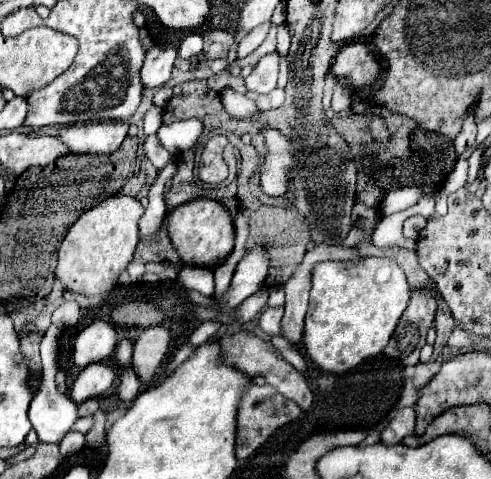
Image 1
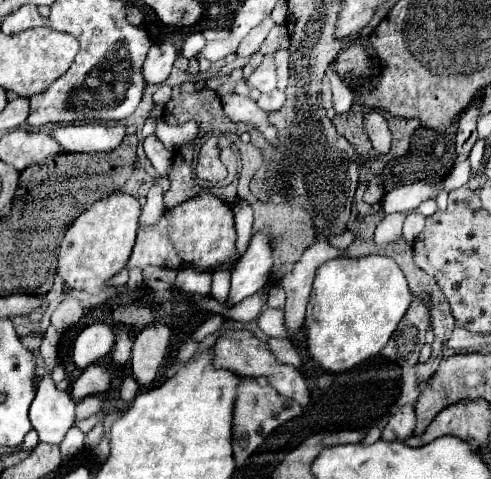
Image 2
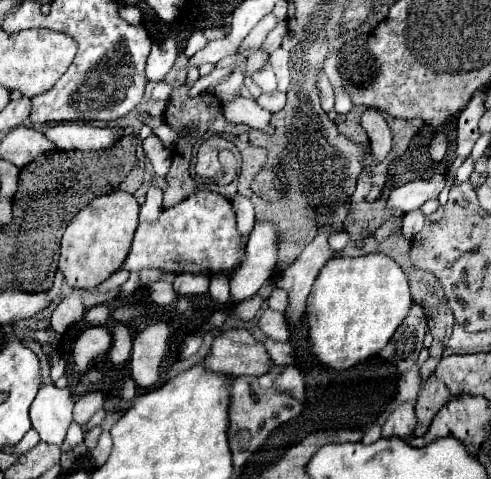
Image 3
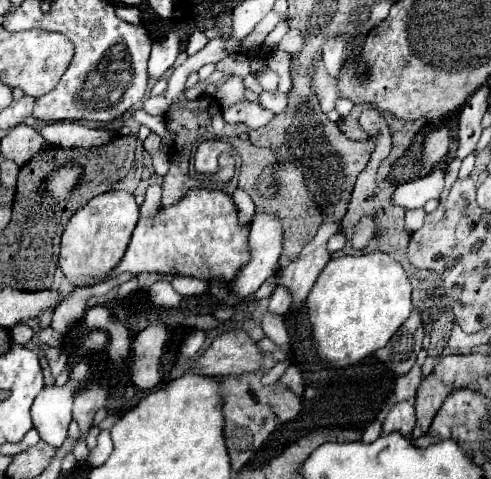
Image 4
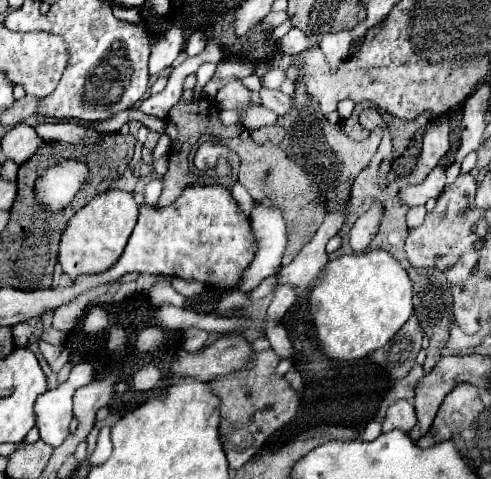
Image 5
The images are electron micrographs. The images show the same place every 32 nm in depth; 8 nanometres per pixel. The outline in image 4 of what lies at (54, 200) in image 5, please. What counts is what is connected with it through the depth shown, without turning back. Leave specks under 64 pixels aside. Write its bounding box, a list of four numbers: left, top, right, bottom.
[48,166,80,200]

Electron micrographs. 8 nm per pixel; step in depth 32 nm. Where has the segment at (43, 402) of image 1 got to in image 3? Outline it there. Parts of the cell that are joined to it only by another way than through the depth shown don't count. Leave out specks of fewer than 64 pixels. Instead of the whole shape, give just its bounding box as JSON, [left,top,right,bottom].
[30,382,72,446]

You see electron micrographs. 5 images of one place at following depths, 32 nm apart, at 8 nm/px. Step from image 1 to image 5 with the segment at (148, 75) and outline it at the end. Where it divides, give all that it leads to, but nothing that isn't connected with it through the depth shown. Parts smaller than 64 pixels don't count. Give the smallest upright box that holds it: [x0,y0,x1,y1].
[150,28,190,74]

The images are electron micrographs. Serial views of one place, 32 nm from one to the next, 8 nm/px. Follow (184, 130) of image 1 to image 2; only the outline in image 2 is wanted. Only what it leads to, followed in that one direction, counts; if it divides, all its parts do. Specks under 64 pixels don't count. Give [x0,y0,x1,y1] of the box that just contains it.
[156,118,198,150]

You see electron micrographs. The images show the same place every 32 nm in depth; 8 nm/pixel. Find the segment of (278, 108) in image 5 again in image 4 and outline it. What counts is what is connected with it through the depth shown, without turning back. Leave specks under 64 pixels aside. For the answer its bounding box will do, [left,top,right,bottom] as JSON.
[258,92,288,114]

